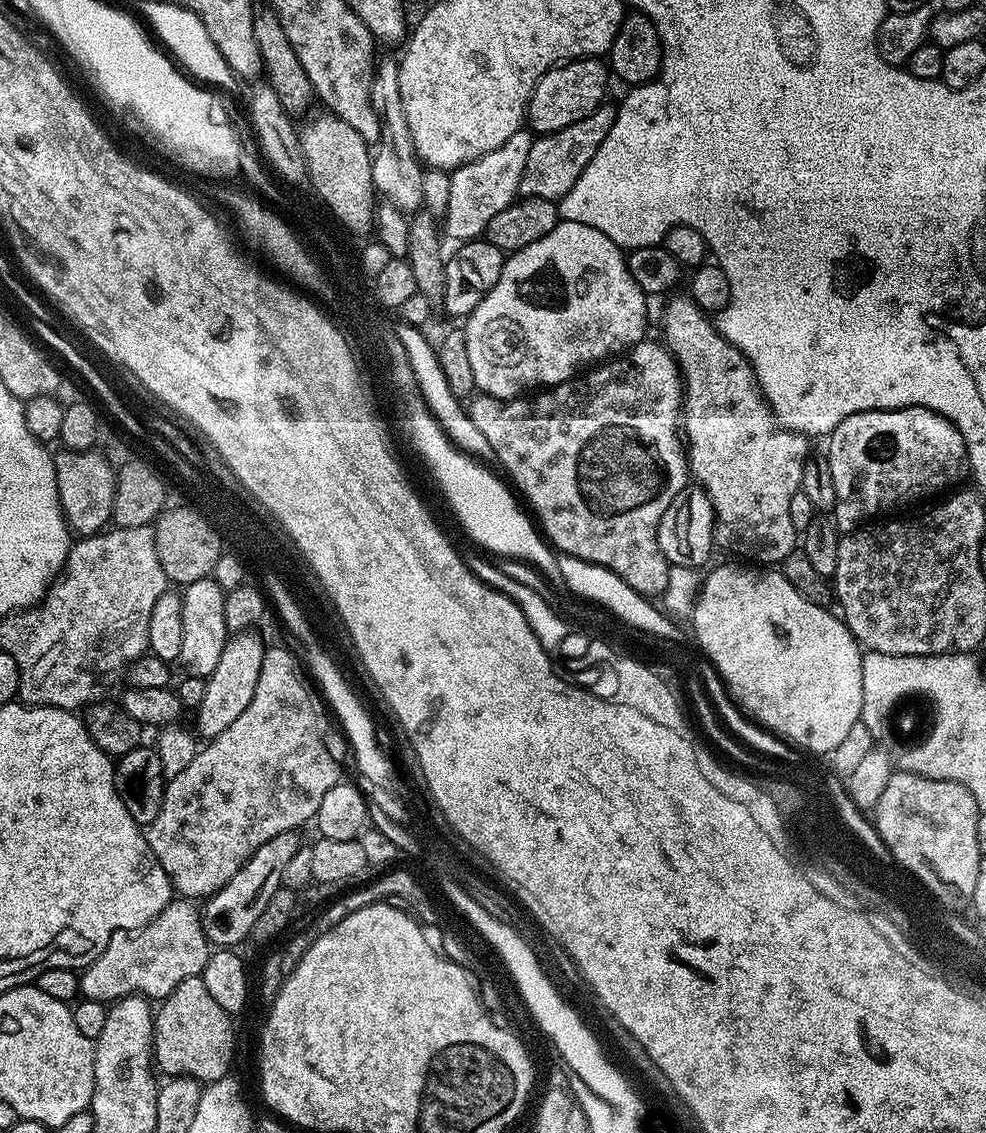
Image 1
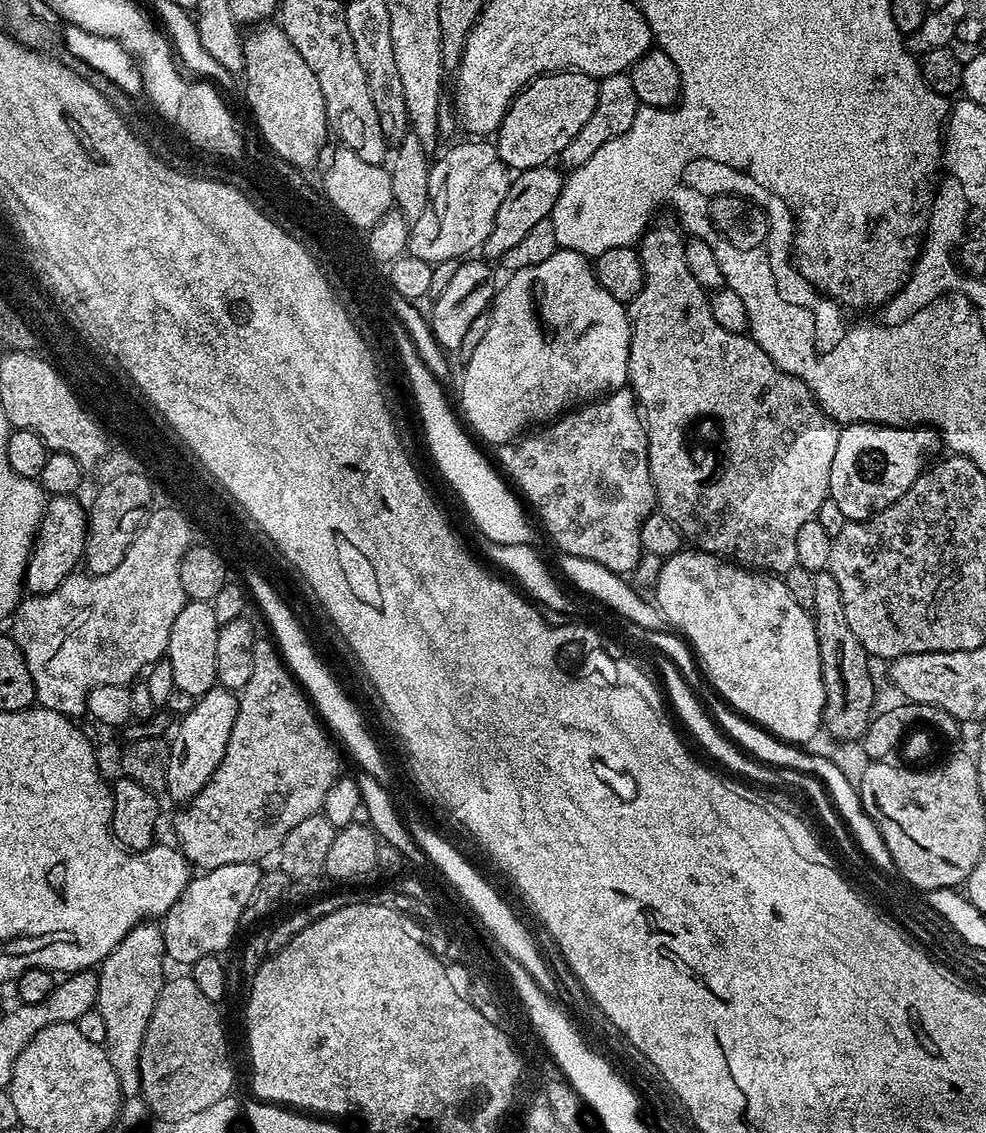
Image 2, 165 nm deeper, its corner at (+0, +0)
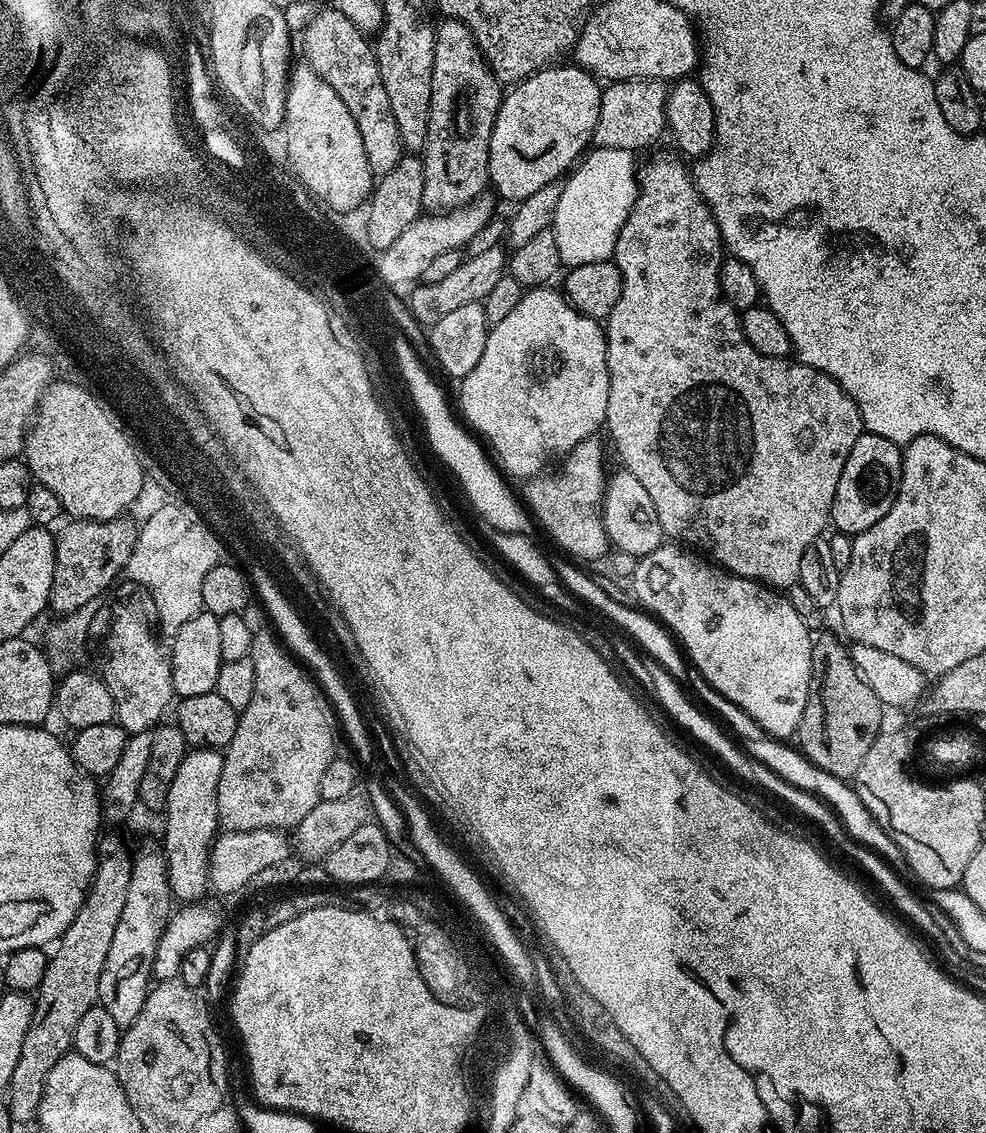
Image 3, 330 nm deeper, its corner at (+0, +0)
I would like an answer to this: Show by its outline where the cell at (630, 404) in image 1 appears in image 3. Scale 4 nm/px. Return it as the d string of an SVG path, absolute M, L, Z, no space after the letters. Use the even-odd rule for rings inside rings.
M590 436L578 442L578 446L570 449L568 455L559 461L556 467L560 468L553 467L539 476L531 477L525 483L528 485L522 495L523 503L535 523L548 531L549 538L561 548L560 552L580 562L593 562L610 551L604 525L605 441L601 440Z

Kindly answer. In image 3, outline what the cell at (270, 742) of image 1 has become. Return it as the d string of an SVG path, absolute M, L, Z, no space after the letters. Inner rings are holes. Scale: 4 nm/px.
M253 631L250 659L254 662L254 698L250 698L250 706L246 706L246 710L239 713L239 720L233 740L228 744L226 751L223 753L224 765L222 766L222 778L218 778L218 814L220 815L220 828L226 832L246 832L266 830L267 828L292 830L302 822L302 818L306 818L306 814L310 814L310 810L314 810L314 806L321 799L318 782L322 782L322 774L326 774L326 766L330 766L330 762L337 759L338 756L338 752L336 752L338 717L328 697L321 691L320 685L309 675L305 665L281 643L275 631Z

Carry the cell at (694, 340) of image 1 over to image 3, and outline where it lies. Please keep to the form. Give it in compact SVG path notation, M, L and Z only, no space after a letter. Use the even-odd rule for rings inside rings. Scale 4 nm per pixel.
M656 156L645 164L643 161L638 168L636 201L622 230L616 235L614 262L622 274L622 294L603 325L606 366L610 374L610 398L606 402L604 423L609 436L607 439L610 444L612 439L612 444L624 463L621 464L623 471L634 474L634 478L642 482L646 494L650 494L650 502L654 502L654 510L658 510L658 522L662 522L665 537L693 549L701 548L696 550L734 576L757 580L773 590L786 590L799 581L802 554L806 554L806 546L821 539L823 532L820 531L829 527L834 494L838 490L838 478L842 478L842 466L846 466L846 458L850 450L854 450L854 442L858 442L864 431L864 423L854 398L850 398L850 394L846 394L846 390L842 390L836 380L830 379L816 368L791 359L779 360L766 354L758 354L758 350L754 350L754 346L744 340L740 312L724 297L724 292L720 289L720 264L725 255L726 249L720 239L718 222L702 194L696 189L691 171L687 167L683 168L672 156Z

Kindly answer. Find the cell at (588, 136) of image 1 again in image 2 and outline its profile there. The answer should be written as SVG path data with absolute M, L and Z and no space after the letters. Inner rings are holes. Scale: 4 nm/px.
M551 163L534 166L530 170L519 173L511 181L509 192L506 198L502 199L502 204L495 215L493 229L490 230L482 247L483 255L489 261L499 261L506 254L506 250L510 250L522 238L526 238L526 234L530 234L530 230L534 230L538 222L551 217L566 179L565 173L559 167L556 167L557 169L552 167L556 166Z

